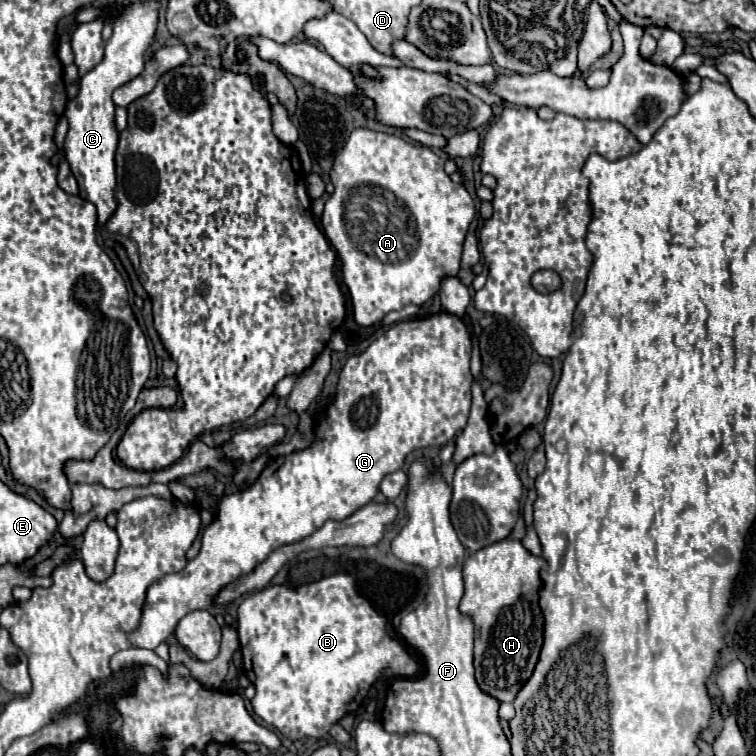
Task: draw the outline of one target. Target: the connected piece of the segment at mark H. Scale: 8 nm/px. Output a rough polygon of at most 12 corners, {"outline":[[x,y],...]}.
{"outline":[[542,556],[464,562],[478,686],[512,702],[540,656]]}

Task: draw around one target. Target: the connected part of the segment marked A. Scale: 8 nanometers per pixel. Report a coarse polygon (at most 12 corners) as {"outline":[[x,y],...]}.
{"outline":[[356,128],[322,228],[354,320],[456,276],[476,206],[444,160]]}

